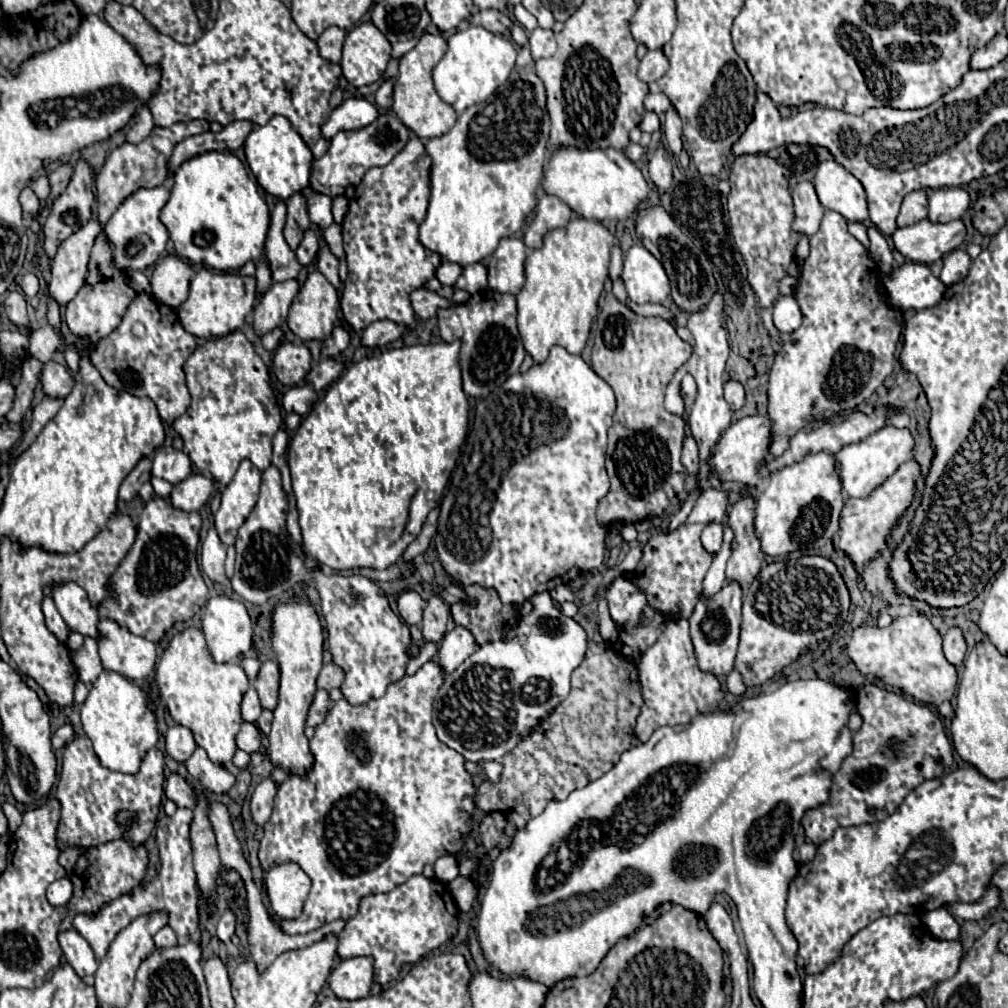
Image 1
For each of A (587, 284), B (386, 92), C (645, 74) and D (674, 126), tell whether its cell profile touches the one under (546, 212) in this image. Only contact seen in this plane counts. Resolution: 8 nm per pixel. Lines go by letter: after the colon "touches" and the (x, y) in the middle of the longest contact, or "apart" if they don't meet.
A: touches (549, 231)
B: apart
C: apart
D: apart

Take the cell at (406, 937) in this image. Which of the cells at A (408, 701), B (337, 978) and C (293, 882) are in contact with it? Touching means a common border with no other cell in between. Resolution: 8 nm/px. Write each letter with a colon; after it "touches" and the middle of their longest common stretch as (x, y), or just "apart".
A: touches (381, 892)
B: touches (365, 956)
C: apart

